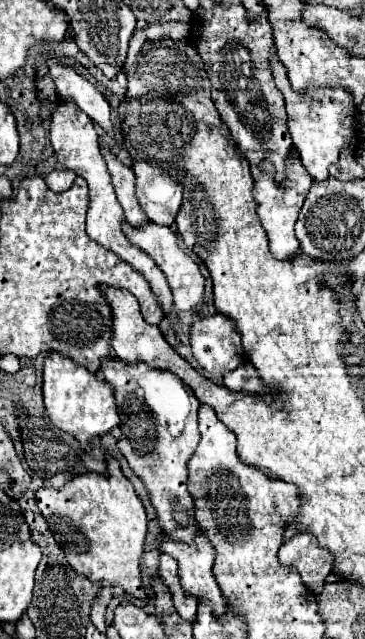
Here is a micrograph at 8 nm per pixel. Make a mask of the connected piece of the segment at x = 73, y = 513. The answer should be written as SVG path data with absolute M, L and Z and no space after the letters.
M108 459L108 473L110 473L108 477L102 477L96 473L74 477L62 489L42 487L36 491L36 503L44 519L48 521L48 527L56 543L64 549L68 565L78 575L98 585L120 585L128 595L136 599L146 599L146 591L142 587L142 575L140 575L140 559L144 555L144 541L146 541L146 531L148 531L146 511L132 483L126 479L116 459Z

